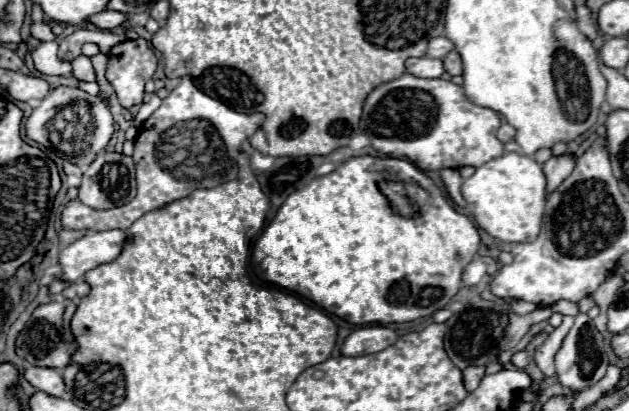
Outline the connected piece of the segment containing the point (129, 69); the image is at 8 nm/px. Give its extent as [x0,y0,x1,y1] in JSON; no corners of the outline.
[107,38,157,108]

